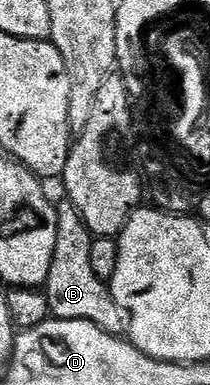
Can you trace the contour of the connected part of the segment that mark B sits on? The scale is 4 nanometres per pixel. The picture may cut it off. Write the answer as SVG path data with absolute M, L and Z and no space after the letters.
M62 199L62 202L59 200L56 208L56 251L52 251L52 267L48 271L44 286L51 314L57 319L91 321L104 331L121 334L124 329L124 314L110 294L109 284L96 279L92 271L91 252L94 237L90 228L69 199Z

